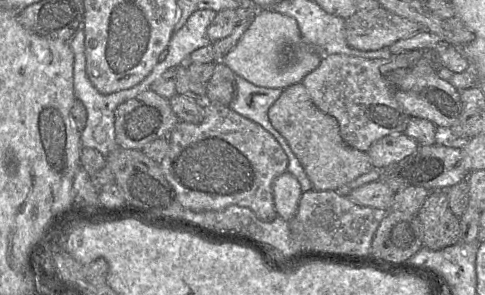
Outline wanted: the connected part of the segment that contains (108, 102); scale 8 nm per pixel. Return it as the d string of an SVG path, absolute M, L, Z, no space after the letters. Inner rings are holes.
M84 19L75 36L70 41L70 46L74 53L74 95L77 100L83 102L87 110L87 123L83 131L80 132L80 140L82 148L93 148L99 151L104 157L106 157L112 150L118 147L116 143L115 135L115 110L123 102L128 99L136 97L138 94L149 90L151 84L158 79L165 71L171 67L163 67L164 61L158 62L151 72L137 85L121 90L112 94L100 93L91 83L86 67L86 42L85 42L85 31L84 31ZM97 127L102 127L106 132L106 139L103 142L98 142L95 139L94 133Z

